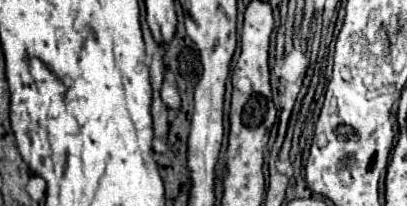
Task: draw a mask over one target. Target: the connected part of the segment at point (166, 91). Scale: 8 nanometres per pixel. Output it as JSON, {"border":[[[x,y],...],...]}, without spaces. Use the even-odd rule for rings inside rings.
{"border":[[[164,81],[164,87],[162,87],[162,101],[164,101],[168,107],[174,107],[174,109],[180,107],[178,91],[176,91],[176,87],[172,87],[168,81]]]}

